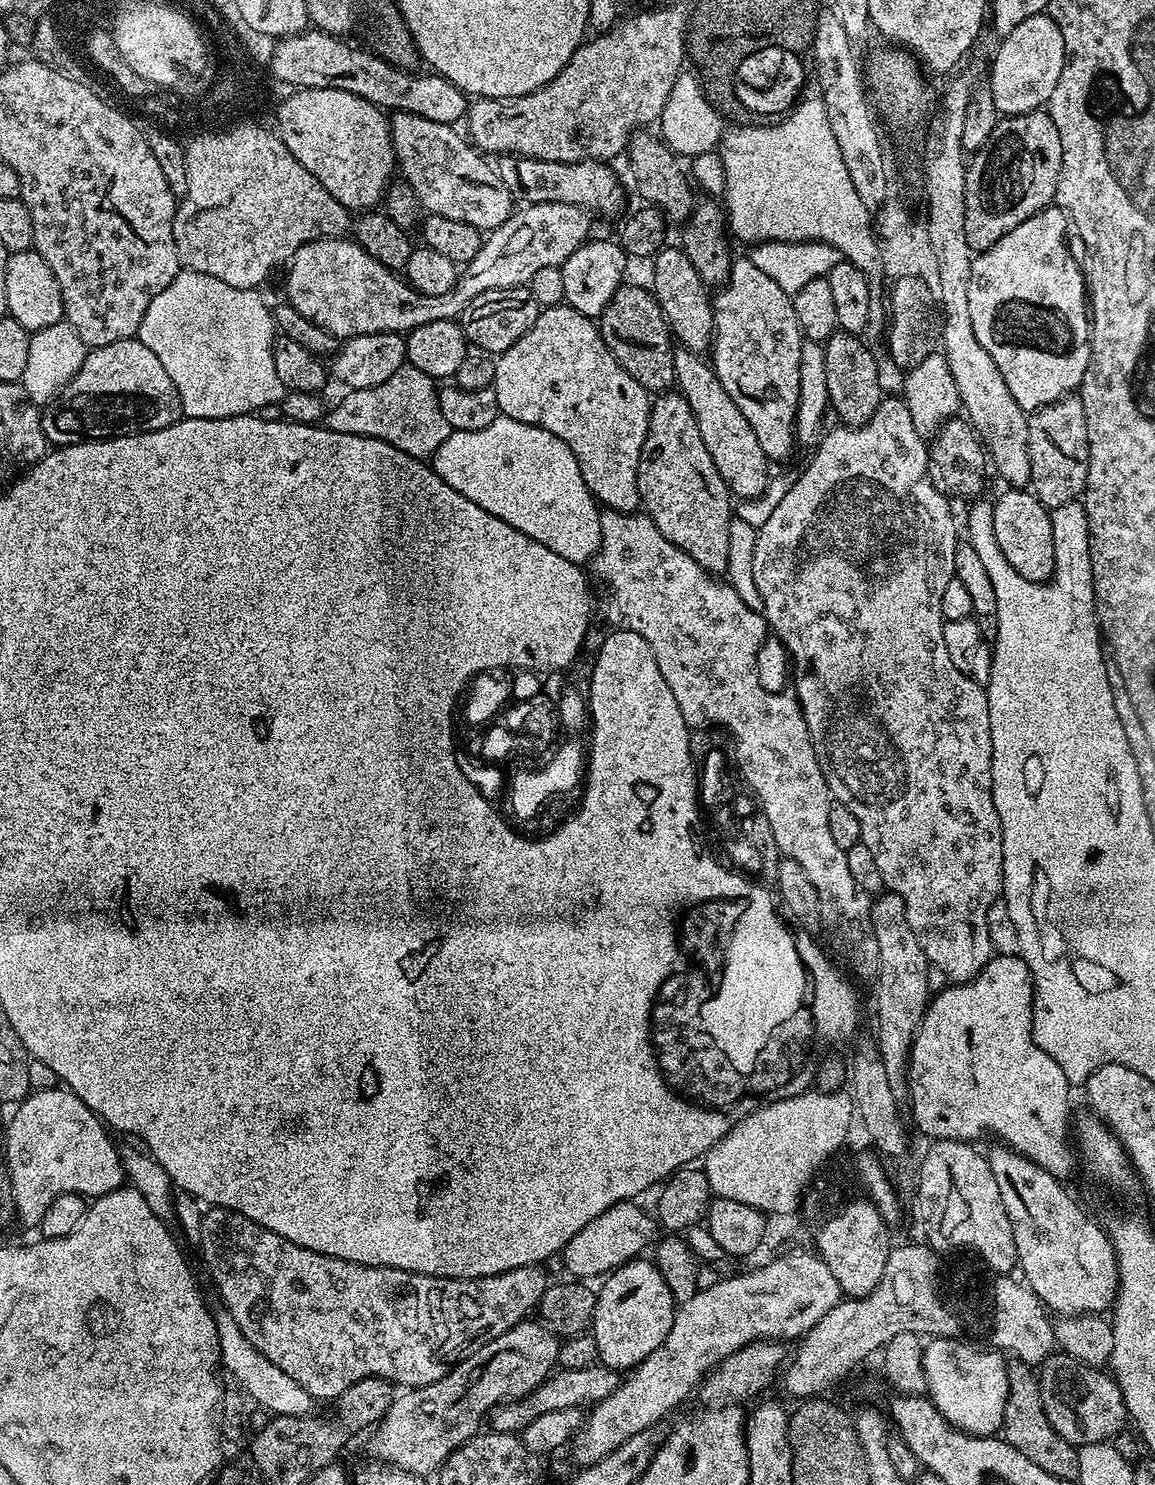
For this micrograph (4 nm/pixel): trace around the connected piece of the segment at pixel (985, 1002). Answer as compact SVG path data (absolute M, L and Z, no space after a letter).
M993 955L992 959L986 962L986 966L977 974L973 980L964 984L952 984L947 986L940 993L933 995L928 1001L928 1009L924 1011L924 1017L920 1028L916 1031L916 1037L912 1043L912 1052L908 1055L908 1075L906 1077L906 1089L908 1096L912 1099L912 1120L920 1127L924 1136L929 1136L929 1141L952 1139L967 1142L976 1142L979 1136L987 1132L993 1132L999 1143L1005 1148L1020 1156L1025 1156L1030 1162L1034 1162L1042 1170L1049 1172L1051 1176L1065 1178L1078 1168L1078 1156L1074 1151L1073 1141L1070 1139L1070 1116L1068 1120L1068 1091L1070 1085L1066 1074L1062 1074L1062 1066L1038 1046L1032 1037L1032 972L1026 966L1026 962L1015 956Z

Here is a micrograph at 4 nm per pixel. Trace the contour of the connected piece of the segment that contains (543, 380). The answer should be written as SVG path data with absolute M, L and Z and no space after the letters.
M566 303L543 309L534 326L530 326L530 330L526 330L526 334L510 346L510 350L499 353L495 361L496 373L491 387L498 394L501 413L523 424L550 430L550 434L562 438L562 442L566 442L578 458L586 486L605 509L613 512L637 511L641 507L636 481L638 462L646 442L652 400L649 392L626 374L618 358L610 354L597 321Z

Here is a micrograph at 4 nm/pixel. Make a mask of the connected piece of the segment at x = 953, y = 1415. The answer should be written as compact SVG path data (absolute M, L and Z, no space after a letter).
M933 1337L925 1343L923 1371L928 1398L948 1424L973 1436L995 1435L1003 1427L1009 1394L1008 1372L998 1368L972 1370L972 1350L960 1350L955 1337Z

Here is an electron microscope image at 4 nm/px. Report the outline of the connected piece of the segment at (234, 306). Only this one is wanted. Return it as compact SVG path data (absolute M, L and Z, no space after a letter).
M181 270L150 302L146 314L142 318L142 326L138 339L154 354L158 354L158 362L170 374L170 382L178 390L180 411L187 418L230 418L259 413L260 408L279 405L286 389L274 370L274 316L264 305L259 291L251 288L235 288L226 286L226 282L218 282L218 278L210 278L210 274Z

